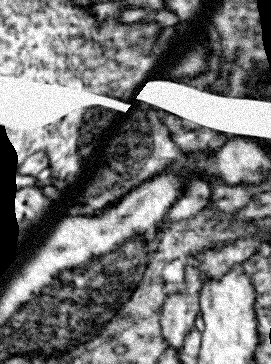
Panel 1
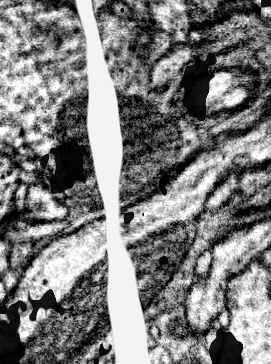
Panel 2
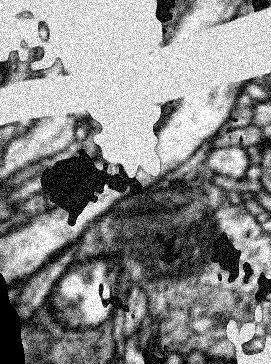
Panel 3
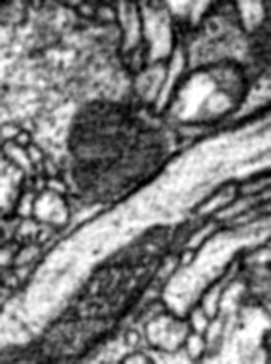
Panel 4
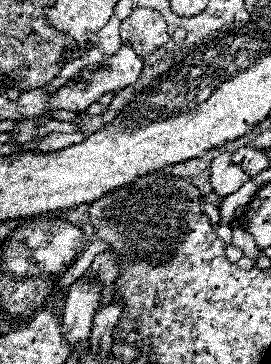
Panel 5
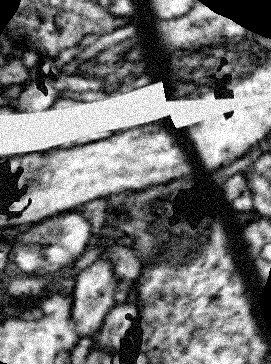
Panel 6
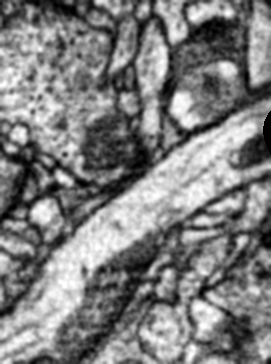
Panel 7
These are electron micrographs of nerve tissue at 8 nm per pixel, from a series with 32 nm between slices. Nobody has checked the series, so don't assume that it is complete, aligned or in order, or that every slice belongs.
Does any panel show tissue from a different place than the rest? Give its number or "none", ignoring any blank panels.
none

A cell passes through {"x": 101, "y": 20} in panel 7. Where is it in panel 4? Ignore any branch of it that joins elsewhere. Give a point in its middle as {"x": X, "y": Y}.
{"x": 106, "y": 13}

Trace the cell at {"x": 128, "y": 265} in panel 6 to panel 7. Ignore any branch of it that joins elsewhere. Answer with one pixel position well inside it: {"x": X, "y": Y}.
{"x": 129, "y": 101}

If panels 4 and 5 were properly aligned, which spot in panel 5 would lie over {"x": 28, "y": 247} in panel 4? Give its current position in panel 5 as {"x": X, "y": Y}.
{"x": 256, "y": 148}

